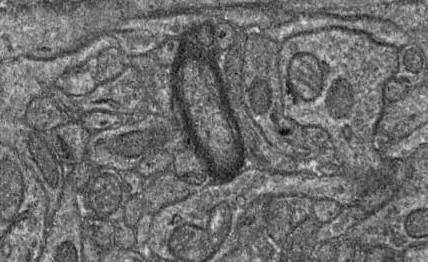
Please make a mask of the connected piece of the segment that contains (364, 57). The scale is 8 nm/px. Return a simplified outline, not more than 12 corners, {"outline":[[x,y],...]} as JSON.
{"outline":[[343,28],[286,39],[283,113],[330,137],[373,213],[395,194],[378,151],[399,49]]}

